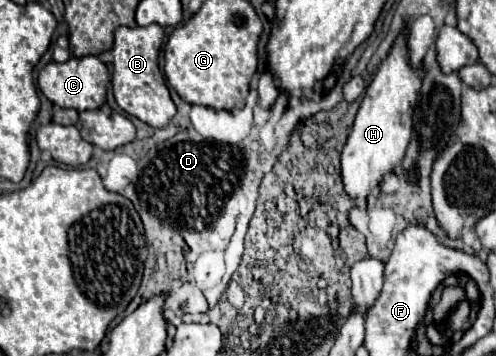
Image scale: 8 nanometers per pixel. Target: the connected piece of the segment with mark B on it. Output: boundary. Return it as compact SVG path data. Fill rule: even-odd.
M159 25L147 27L117 27L113 43L113 95L117 105L151 127L165 127L175 115L175 103L159 69L159 51L163 45L163 29Z

